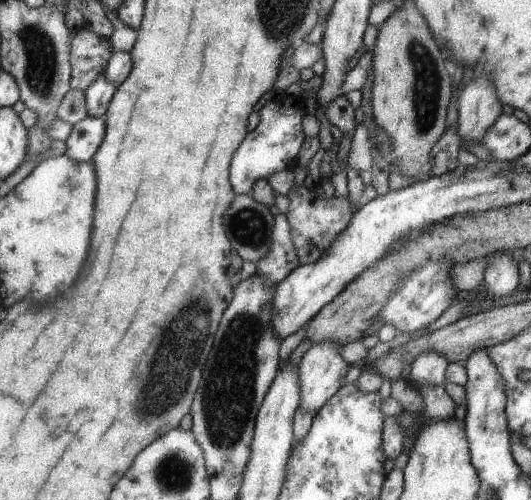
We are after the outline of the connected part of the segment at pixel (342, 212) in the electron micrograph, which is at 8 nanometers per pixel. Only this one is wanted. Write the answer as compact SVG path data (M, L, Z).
M293 185L287 193L289 209L287 209L285 215L289 225L291 241L293 241L297 259L299 259L297 261L299 266L315 261L323 251L327 251L331 241L349 225L351 215L358 209L358 207L355 207L355 203L349 203L346 197L321 198L319 185L316 185L314 189Z

